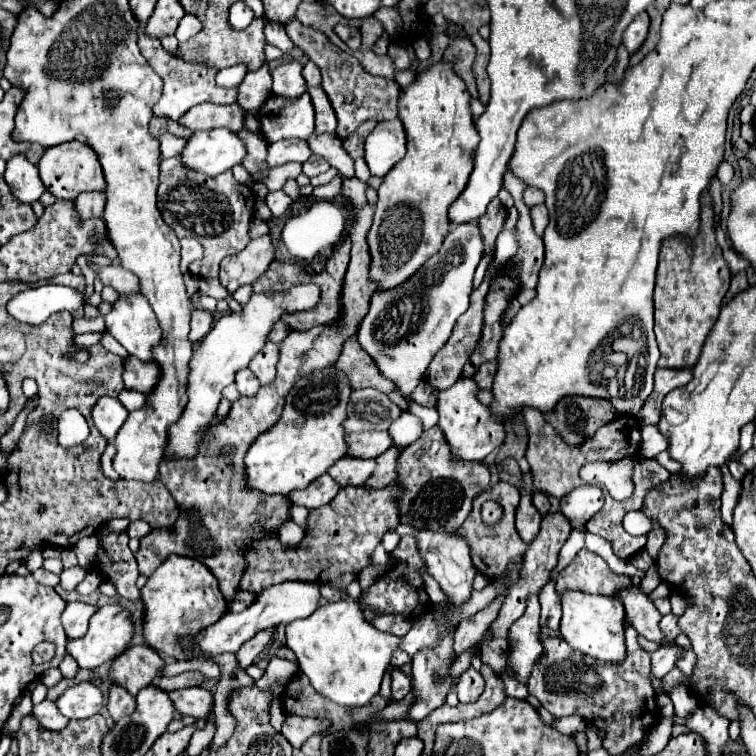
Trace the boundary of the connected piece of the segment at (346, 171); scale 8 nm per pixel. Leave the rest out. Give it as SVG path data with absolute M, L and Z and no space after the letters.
M314 134L310 136L310 148L316 156L322 156L336 168L342 176L354 176L354 160L342 148L342 140L334 134Z

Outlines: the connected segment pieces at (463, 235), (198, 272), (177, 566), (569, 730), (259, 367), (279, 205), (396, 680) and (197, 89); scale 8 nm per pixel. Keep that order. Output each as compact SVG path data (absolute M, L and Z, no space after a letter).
M458 224L450 230L450 236L446 236L438 256L432 256L406 284L372 296L370 310L360 322L356 340L378 364L378 370L398 384L404 396L424 378L434 354L450 338L458 316L466 312L472 292L470 284L482 254L484 240L478 224Z
M180 154L160 162L158 210L178 238L190 236L204 246L204 258L188 266L190 274L198 278L218 278L220 262L226 256L238 254L250 242L250 222L254 214L252 190L238 184L232 174L220 174L214 178L186 168Z
M170 554L148 578L140 594L146 604L146 618L144 618L146 642L154 650L164 652L176 660L184 658L182 648L178 646L182 638L194 636L202 628L216 624L228 612L228 604L220 592L216 576L202 562L188 556Z
M566 716L566 718L556 720L554 728L558 728L558 732L562 732L562 734L574 736L576 732L584 732L586 730L586 722L580 716Z
M266 342L266 346L252 358L250 370L260 380L262 386L272 384L276 378L276 364L278 364L278 344Z
M278 190L278 192L268 192L268 196L266 196L266 204L270 206L272 216L274 216L274 218L280 218L280 216L290 208L292 198L286 196L282 190Z
M392 668L390 674L392 674L392 698L402 700L410 692L410 678L400 668Z
M140 28L138 32L138 46L152 70L162 78L164 82L164 92L158 104L154 106L156 116L166 116L172 120L180 120L192 106L202 104L202 102L214 102L214 104L234 104L238 98L238 88L222 88L216 84L216 74L218 68L212 68L208 64L198 64L198 62L184 62L174 56L170 56L162 46L158 38L150 38L144 34Z

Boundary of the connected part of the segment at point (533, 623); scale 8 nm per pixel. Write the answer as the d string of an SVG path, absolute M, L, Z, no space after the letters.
M530 594L526 598L526 612L524 612L524 628L522 634L518 634L518 666L514 666L516 680L520 684L526 684L530 678L530 672L534 668L534 662L540 658L542 650L542 640L540 640L540 604L538 596Z

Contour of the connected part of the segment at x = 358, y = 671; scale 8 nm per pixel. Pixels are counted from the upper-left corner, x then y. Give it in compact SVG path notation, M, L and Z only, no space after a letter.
M353 581L346 589L348 598L340 604L328 604L318 608L312 616L290 622L286 626L286 646L296 654L300 670L310 678L312 688L340 704L340 706L366 706L378 692L386 670L390 668L390 658L396 650L403 650L412 659L424 648L438 644L438 630L434 618L428 614L424 622L414 626L406 636L398 638L388 632L376 630L368 624L358 608L361 588Z

